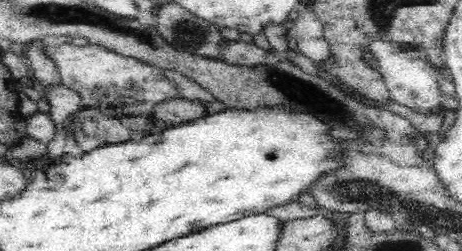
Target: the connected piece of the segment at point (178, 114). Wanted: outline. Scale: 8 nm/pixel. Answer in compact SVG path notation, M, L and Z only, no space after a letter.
M173 98L155 104L153 117L165 121L170 126L176 126L195 118L207 115L207 104L191 99Z

